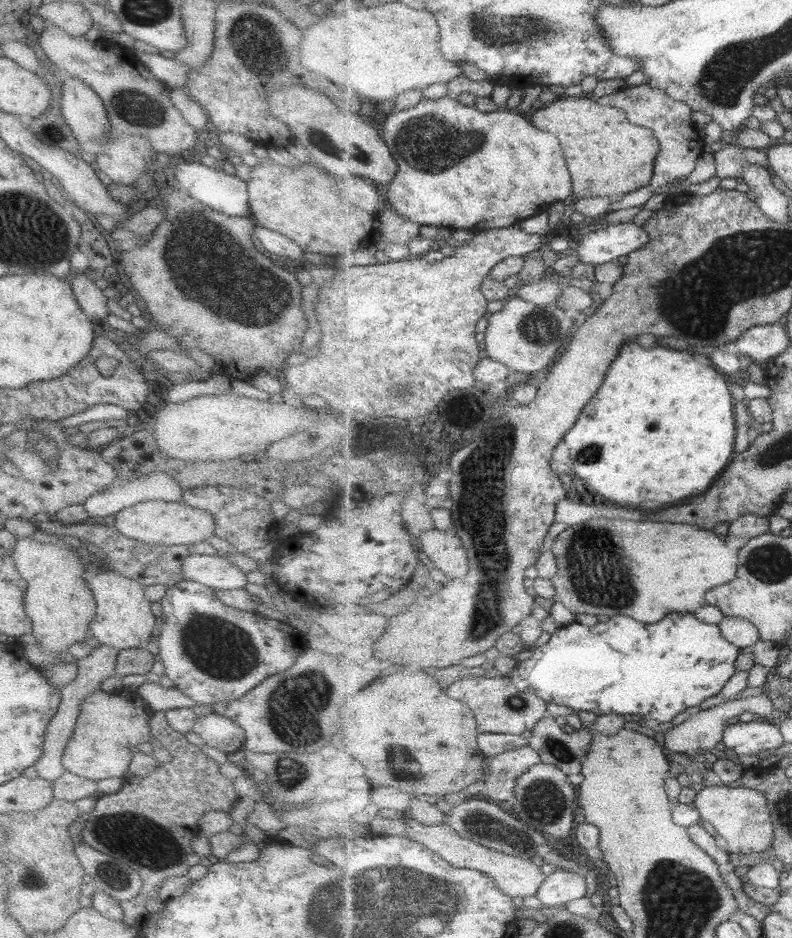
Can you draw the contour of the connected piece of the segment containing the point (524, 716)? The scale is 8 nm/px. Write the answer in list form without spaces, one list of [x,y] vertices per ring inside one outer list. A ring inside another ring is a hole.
[[[463,676],[453,682],[447,691],[449,697],[466,703],[474,711],[480,733],[520,735],[533,730],[543,717],[548,716],[547,701],[530,692],[521,692],[511,677]]]

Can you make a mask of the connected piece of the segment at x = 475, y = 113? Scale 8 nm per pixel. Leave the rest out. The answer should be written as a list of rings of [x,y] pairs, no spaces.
[[[445,96],[438,100],[424,99],[417,107],[411,108],[411,110],[399,113],[390,112],[390,115],[383,122],[379,123],[379,126],[384,140],[387,142],[387,147],[394,154],[395,161],[398,162],[400,169],[395,180],[383,188],[386,205],[422,226],[437,226],[441,229],[453,230],[475,228],[479,222],[483,221],[491,224],[492,229],[503,229],[519,225],[521,222],[538,214],[549,212],[555,203],[567,200],[569,196],[574,195],[573,182],[571,182],[571,176],[569,176],[570,169],[567,170],[567,160],[565,160],[563,150],[561,150],[559,138],[549,134],[549,132],[543,132],[543,130],[535,128],[529,120],[529,115],[521,115],[514,110],[508,109],[499,109],[493,113],[479,112],[477,108],[464,106],[451,96]]]

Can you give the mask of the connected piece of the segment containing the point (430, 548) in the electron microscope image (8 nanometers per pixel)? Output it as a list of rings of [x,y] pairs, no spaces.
[[[437,528],[424,532],[419,538],[420,549],[445,578],[465,579],[469,574],[468,552],[464,541]]]

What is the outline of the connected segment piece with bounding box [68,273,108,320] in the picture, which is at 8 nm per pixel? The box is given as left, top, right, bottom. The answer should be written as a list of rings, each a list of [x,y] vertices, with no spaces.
[[[82,273],[68,281],[79,308],[89,320],[101,320],[108,315],[105,303],[107,298],[93,283],[93,280],[87,279]]]

